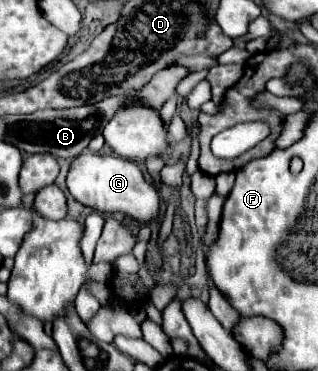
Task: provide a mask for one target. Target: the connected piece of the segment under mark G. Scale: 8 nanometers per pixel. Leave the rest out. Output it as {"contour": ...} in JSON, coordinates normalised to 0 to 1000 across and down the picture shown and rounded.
{"contour":[[[264,407],[226,434],[208,477],[208,499],[239,542],[302,569],[321,569],[321,574],[371,569],[453,606],[472,606],[503,585],[503,547],[509,547],[503,526],[472,493],[459,493],[428,434]]]}

